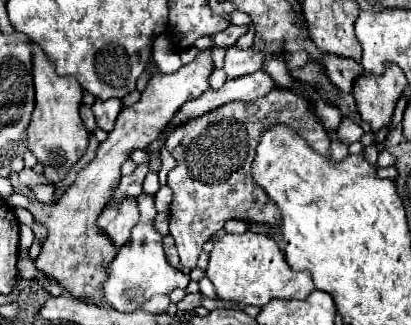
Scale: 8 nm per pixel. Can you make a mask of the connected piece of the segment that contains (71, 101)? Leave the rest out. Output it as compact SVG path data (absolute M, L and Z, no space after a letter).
M30 40L32 46L32 76L36 86L36 108L28 126L28 150L44 164L44 176L50 184L60 182L70 166L84 154L88 146L88 130L84 128L78 108L82 102L82 86L68 76L58 76L54 66L46 60L42 48Z

